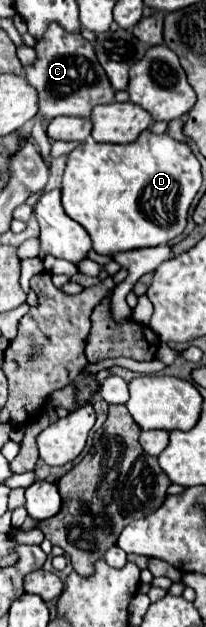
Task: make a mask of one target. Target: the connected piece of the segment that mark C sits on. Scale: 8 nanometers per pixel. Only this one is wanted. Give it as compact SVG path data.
M51 24L45 38L35 46L37 62L25 66L25 78L39 92L39 112L45 118L57 116L91 116L91 108L97 104L113 104L115 90L109 84L105 70L101 68L93 46L79 34L67 34L59 24Z

